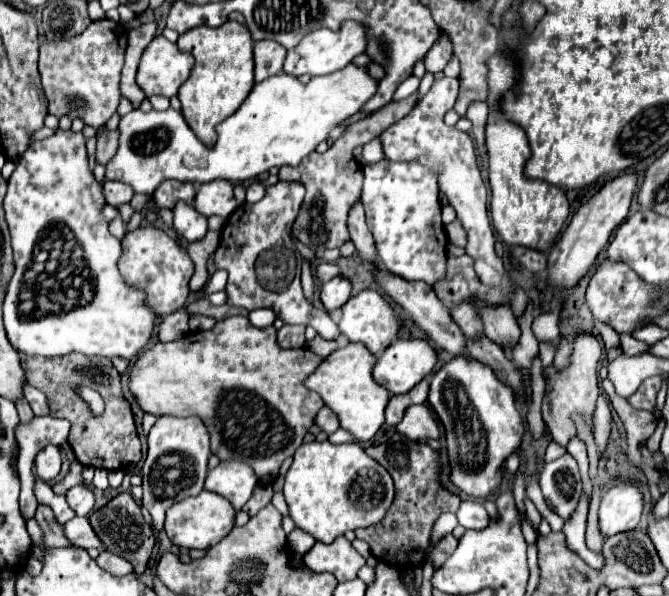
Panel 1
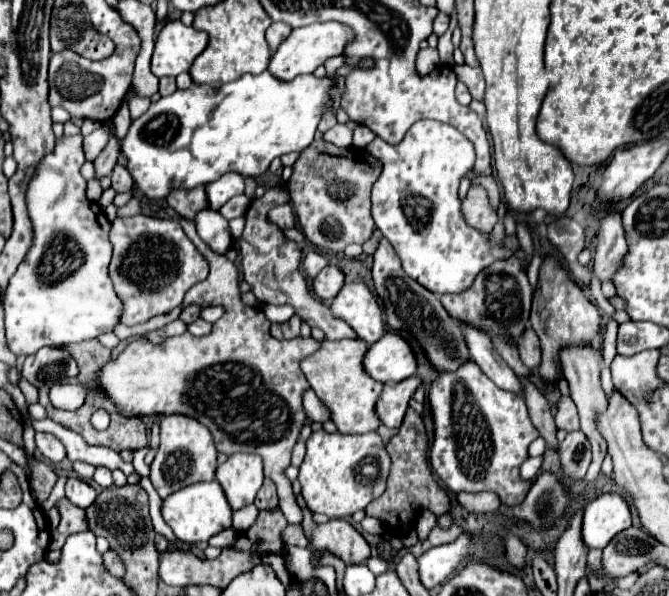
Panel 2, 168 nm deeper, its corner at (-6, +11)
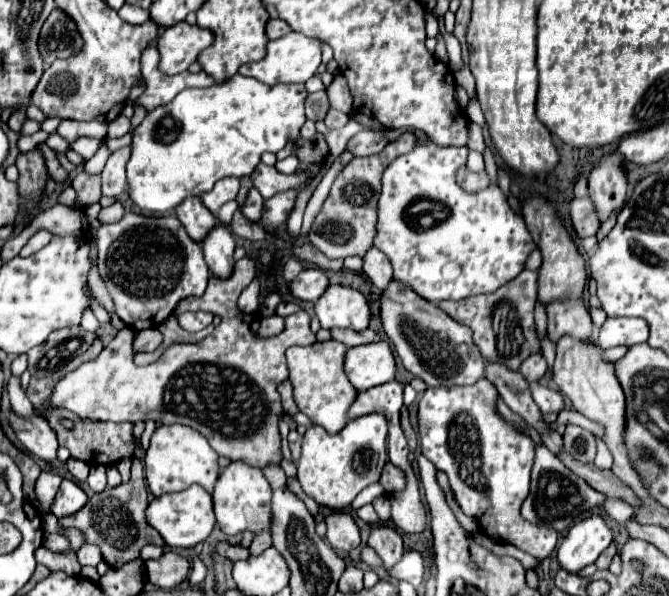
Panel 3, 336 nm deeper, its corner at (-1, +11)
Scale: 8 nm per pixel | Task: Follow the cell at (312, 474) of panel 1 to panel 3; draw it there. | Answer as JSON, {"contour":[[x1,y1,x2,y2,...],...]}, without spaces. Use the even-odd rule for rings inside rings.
{"contour":[[369,413,365,417,351,419,345,429,341,429,337,435,329,435,323,427,309,427,303,435,303,453,297,463,297,479,303,487,303,491,313,497,317,503,333,507,333,509,345,509,351,505,351,501,371,483,379,481,381,469,387,463,387,421,383,413]]}

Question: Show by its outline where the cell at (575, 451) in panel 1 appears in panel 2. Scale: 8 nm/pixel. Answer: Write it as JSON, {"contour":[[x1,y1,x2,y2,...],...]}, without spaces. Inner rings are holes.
{"contour":[[560,397,558,413,556,413,556,425,558,425,558,429,564,429,566,433,580,429,578,411,576,411,576,405,570,397]]}

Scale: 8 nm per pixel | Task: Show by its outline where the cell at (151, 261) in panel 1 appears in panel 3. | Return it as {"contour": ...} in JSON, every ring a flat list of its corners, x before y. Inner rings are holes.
{"contour":[[129,211,119,223,99,227,97,245,97,267,115,303,115,313,133,331,159,327,169,315,173,315,181,299,205,293,211,273,203,259,203,249,189,239,177,217,143,217],[127,235,135,237,131,249,121,247]]}

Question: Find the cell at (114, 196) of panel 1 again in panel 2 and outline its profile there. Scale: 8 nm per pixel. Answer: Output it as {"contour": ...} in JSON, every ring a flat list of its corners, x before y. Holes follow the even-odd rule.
{"contour":[[116,165,116,167,114,167,110,179,112,179,112,187,114,187,118,193,120,193,120,191,128,191,128,189,134,187,134,181,132,181,130,173,128,173,122,165]]}

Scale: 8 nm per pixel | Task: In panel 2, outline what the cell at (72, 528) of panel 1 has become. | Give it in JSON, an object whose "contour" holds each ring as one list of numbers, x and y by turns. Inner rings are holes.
{"contour":[[60,499,56,507,58,507,62,519,60,519,60,525,56,527,56,531,50,533,50,549,60,549,68,535,80,533,82,529,88,529,84,509,78,509,68,499]]}

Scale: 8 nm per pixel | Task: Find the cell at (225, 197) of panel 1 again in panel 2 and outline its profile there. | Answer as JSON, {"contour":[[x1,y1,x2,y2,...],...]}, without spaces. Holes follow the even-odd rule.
{"contour":[[226,173,226,177,220,177,214,181,214,185,206,185,206,195,208,195,208,205,210,209,220,209,228,199,234,195,244,193,244,179,238,173]]}

